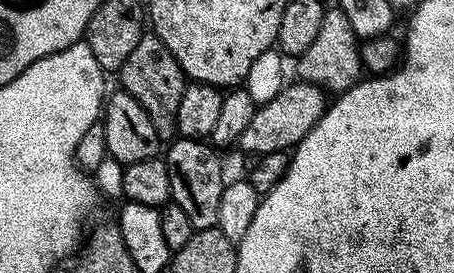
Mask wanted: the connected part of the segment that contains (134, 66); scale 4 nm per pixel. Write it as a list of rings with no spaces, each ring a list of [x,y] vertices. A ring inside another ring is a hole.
[[[147,32],[141,37],[139,44],[135,44],[135,48],[131,51],[131,56],[127,56],[127,60],[122,64],[119,77],[121,77],[120,89],[135,96],[135,100],[139,100],[147,116],[151,116],[158,134],[172,135],[179,112],[179,100],[183,100],[187,79],[175,56],[171,56],[169,49],[158,40],[156,34]]]

